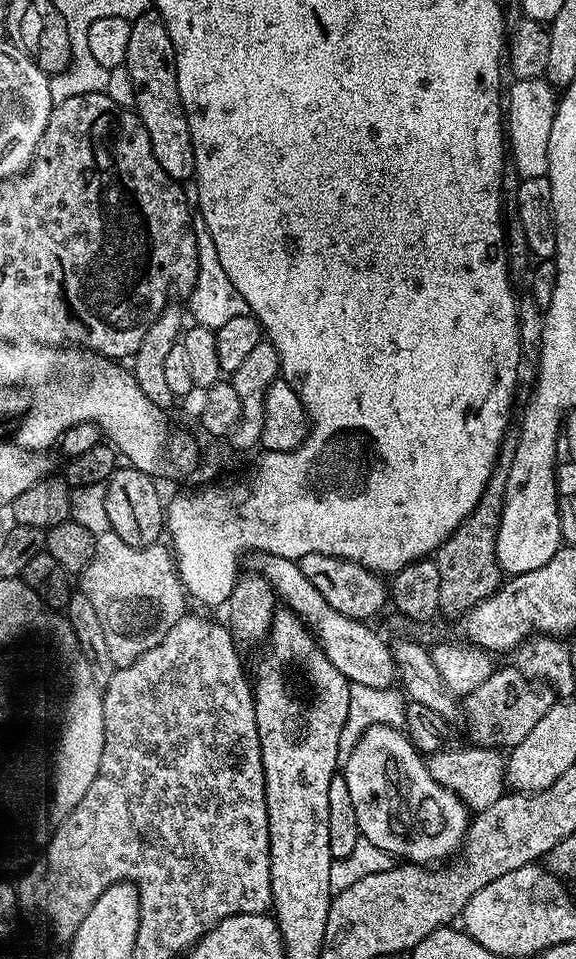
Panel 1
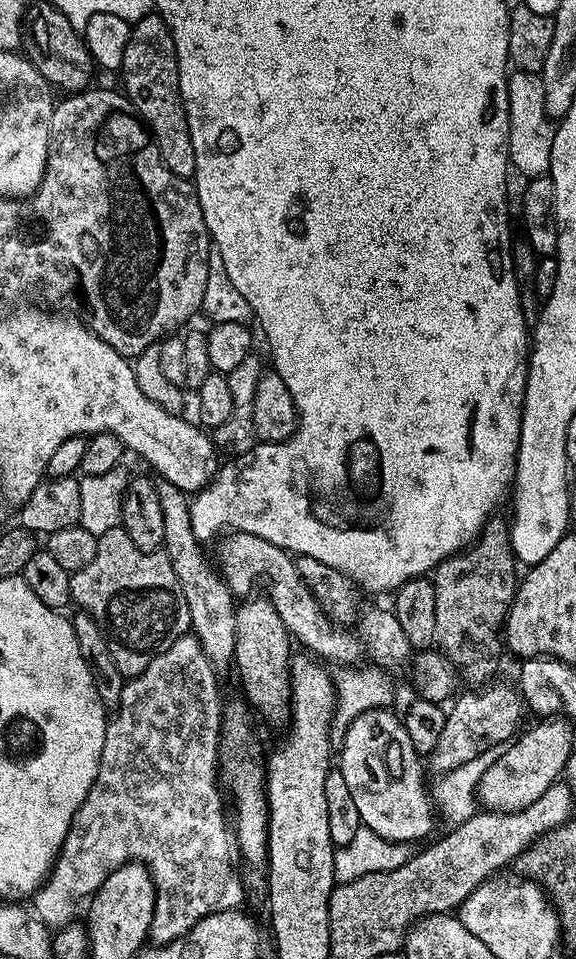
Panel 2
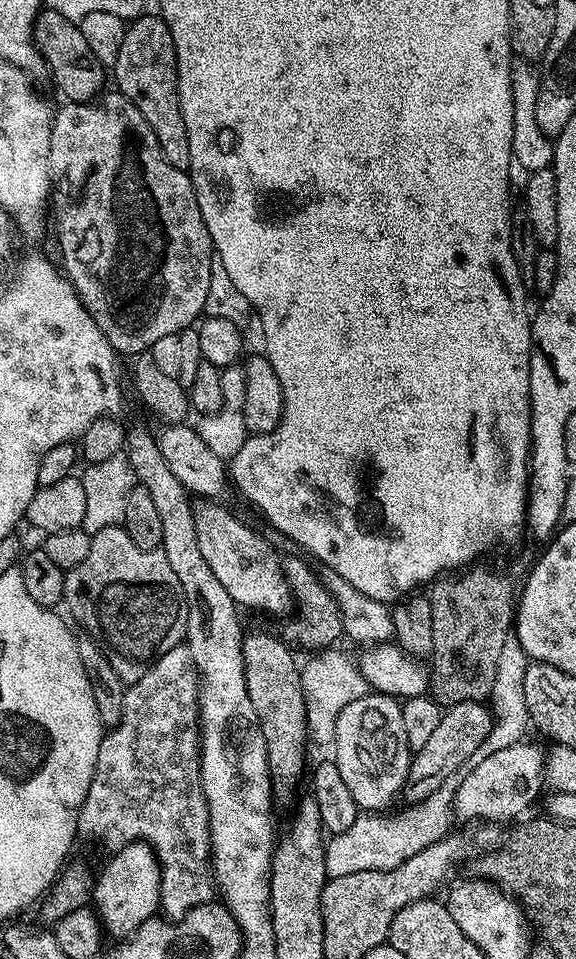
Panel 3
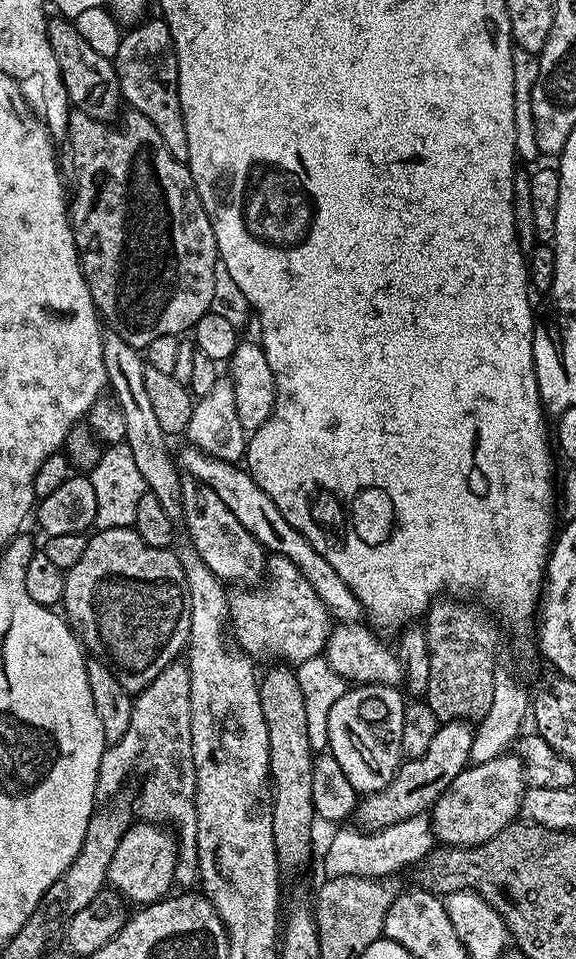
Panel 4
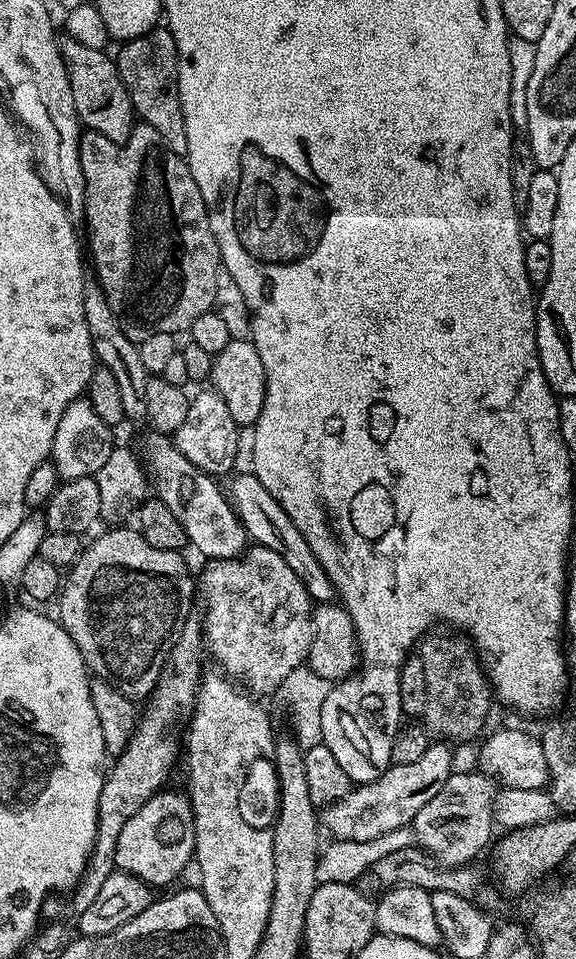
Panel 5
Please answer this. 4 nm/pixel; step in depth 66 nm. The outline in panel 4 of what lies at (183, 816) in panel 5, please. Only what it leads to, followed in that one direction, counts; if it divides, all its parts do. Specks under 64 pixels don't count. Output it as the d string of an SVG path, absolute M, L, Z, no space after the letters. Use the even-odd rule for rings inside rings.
M151 822L133 823L122 834L118 850L114 850L114 859L110 862L108 884L124 897L132 906L156 904L173 891L176 879L176 857L178 840L161 825Z

